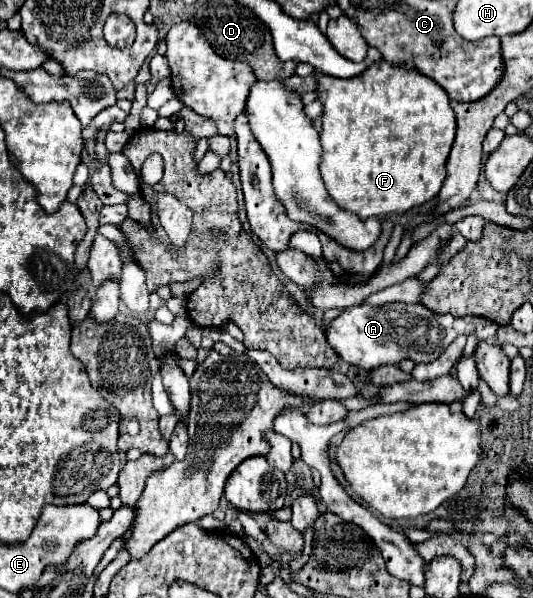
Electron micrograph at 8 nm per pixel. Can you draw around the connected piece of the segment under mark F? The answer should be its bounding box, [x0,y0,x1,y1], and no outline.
[317,61,455,219]

